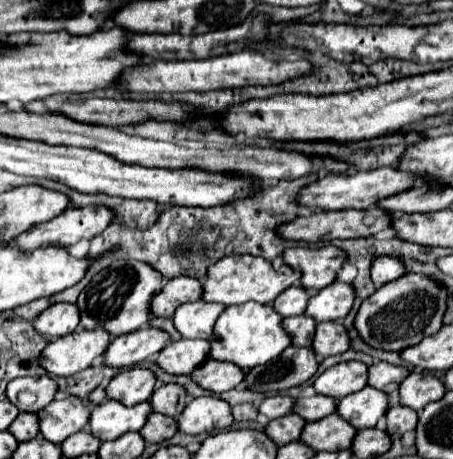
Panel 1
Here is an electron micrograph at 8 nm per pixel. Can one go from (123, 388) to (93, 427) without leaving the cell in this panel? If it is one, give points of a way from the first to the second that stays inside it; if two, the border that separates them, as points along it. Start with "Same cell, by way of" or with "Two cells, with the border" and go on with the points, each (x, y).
Two cells, with the border (107, 398), (113, 399), (114, 401), (119, 401), (120, 403), (127, 405), (128, 407), (133, 407), (134, 405), (139, 405), (140, 403), (149, 402)

